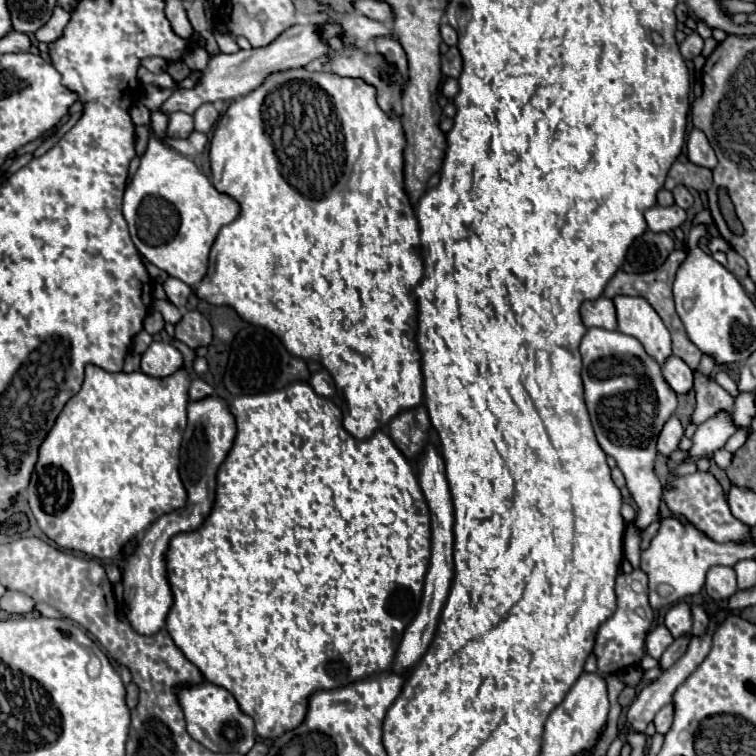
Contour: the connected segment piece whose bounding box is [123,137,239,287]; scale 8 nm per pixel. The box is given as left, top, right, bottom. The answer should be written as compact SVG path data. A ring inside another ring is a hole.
M151 137L141 165L125 189L123 215L137 251L170 277L193 287L199 285L207 273L209 251L219 229L239 215L239 205L235 205L231 197L223 197L223 193L197 171L191 159Z

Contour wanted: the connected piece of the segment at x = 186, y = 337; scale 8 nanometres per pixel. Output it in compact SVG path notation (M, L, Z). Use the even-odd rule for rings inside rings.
M187 311L175 325L175 337L191 349L211 343L211 325L199 311Z

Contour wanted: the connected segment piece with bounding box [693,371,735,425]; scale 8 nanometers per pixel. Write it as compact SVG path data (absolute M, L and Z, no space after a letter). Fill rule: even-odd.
M693 371L693 391L697 397L697 407L693 413L695 425L713 417L719 409L735 409L735 397L731 397L717 381L699 371Z

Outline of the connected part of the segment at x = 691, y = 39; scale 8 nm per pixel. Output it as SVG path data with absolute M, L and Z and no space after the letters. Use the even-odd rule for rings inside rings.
M691 33L691 35L685 37L685 41L683 41L679 47L681 47L681 55L683 55L683 59L693 59L693 57L701 55L703 39L699 37L699 33Z

